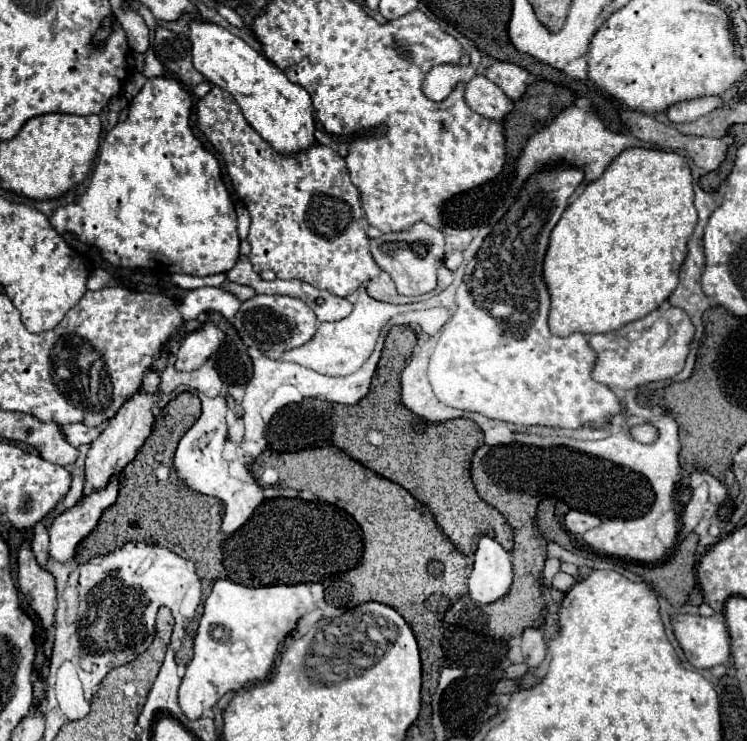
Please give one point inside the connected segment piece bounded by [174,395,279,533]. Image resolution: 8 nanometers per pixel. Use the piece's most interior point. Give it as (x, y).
(199, 463)

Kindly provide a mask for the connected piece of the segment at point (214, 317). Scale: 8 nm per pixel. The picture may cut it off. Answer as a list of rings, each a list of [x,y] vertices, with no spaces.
[[[208,313],[208,321],[216,323],[226,333],[224,343],[212,357],[214,365],[218,367],[218,373],[222,375],[222,381],[228,385],[246,385],[252,375],[252,359],[248,355],[246,345],[236,335],[232,325],[222,319],[220,313]]]

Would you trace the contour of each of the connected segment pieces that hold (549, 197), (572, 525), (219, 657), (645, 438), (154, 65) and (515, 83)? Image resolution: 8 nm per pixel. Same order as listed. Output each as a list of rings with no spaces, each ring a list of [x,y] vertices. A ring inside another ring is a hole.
[[[556,161],[532,173],[524,181],[516,203],[506,211],[506,215],[480,245],[476,257],[468,263],[464,283],[456,297],[456,313],[442,327],[428,367],[430,385],[442,403],[514,425],[546,425],[560,429],[580,429],[584,425],[610,429],[612,417],[624,413],[626,407],[618,395],[610,387],[592,379],[596,351],[590,347],[586,335],[572,333],[568,337],[556,337],[548,329],[550,293],[542,277],[544,255],[548,251],[552,229],[560,221],[564,209],[568,207],[568,199],[582,181],[584,169],[566,161]],[[498,301],[508,305],[508,315],[498,317],[490,313]]]
[[[570,511],[564,517],[564,525],[572,535],[584,535],[588,529],[598,527],[602,521],[600,517],[592,515],[592,513],[582,513],[582,511]]]
[[[222,579],[222,581],[216,581],[214,583],[214,587],[212,587],[212,593],[210,593],[210,597],[206,599],[206,603],[204,603],[204,615],[202,615],[202,619],[200,619],[200,627],[198,627],[198,635],[196,635],[196,639],[194,639],[194,657],[192,657],[192,661],[188,663],[188,667],[186,667],[186,675],[184,675],[184,679],[182,679],[182,685],[180,685],[180,691],[178,691],[178,701],[180,701],[180,709],[182,709],[182,713],[188,717],[188,719],[200,719],[200,715],[202,715],[202,711],[204,709],[212,709],[216,703],[218,703],[218,699],[224,695],[224,693],[228,693],[228,691],[238,691],[238,689],[242,689],[244,687],[244,683],[248,683],[248,681],[260,681],[260,679],[266,679],[268,677],[268,673],[270,673],[270,669],[272,669],[272,665],[274,665],[274,657],[276,657],[276,651],[278,651],[278,645],[286,639],[286,635],[296,627],[296,623],[298,623],[298,619],[304,615],[304,613],[308,613],[308,611],[312,611],[312,609],[316,608],[325,608],[327,606],[325,600],[325,591],[324,591],[324,601],[317,602],[317,595],[315,592],[311,590],[310,583],[300,583],[300,585],[270,585],[270,587],[246,587],[246,585],[240,585],[240,583],[234,583],[234,581],[230,581],[230,579]]]
[[[638,423],[638,425],[632,425],[630,427],[630,435],[632,439],[648,445],[648,443],[654,443],[658,439],[658,429],[652,425],[652,423]]]
[[[148,49],[146,51],[146,63],[144,63],[144,75],[146,77],[156,77],[156,75],[160,75],[162,71],[160,71],[162,67],[160,67],[160,61],[156,59],[156,55],[154,55],[154,49]]]
[[[496,61],[492,63],[488,69],[486,69],[486,77],[496,83],[506,97],[510,99],[520,99],[520,95],[524,93],[526,85],[528,85],[528,71],[524,71],[522,67],[514,65],[514,63],[502,63],[502,61]]]

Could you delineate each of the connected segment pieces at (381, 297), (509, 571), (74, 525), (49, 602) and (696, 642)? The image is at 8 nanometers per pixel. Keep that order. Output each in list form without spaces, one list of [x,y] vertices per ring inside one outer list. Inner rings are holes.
[[[380,273],[378,277],[370,279],[366,285],[366,291],[370,297],[378,299],[378,301],[386,301],[386,303],[410,303],[410,297],[404,297],[400,293],[396,293],[394,281],[388,273]]]
[[[482,537],[476,545],[472,539],[472,551],[470,557],[466,555],[470,565],[466,595],[484,605],[502,599],[514,583],[512,551],[504,551],[502,545],[490,537]]]
[[[112,475],[106,487],[102,487],[102,489],[98,489],[98,491],[92,491],[90,495],[82,495],[80,501],[78,501],[78,505],[62,511],[62,513],[54,519],[54,523],[50,525],[50,529],[48,529],[48,531],[50,531],[50,549],[48,549],[50,557],[54,557],[54,559],[60,561],[60,563],[72,561],[74,555],[76,555],[76,549],[78,549],[80,541],[86,539],[86,537],[94,531],[94,527],[98,525],[102,513],[104,513],[110,505],[114,505],[116,497],[118,497],[118,475]]]
[[[24,541],[18,553],[18,583],[34,615],[40,617],[40,625],[50,629],[56,611],[56,579],[48,569],[38,565],[30,541]]]
[[[714,613],[712,617],[676,615],[672,619],[672,627],[692,667],[712,669],[728,663],[730,635],[722,613]]]

